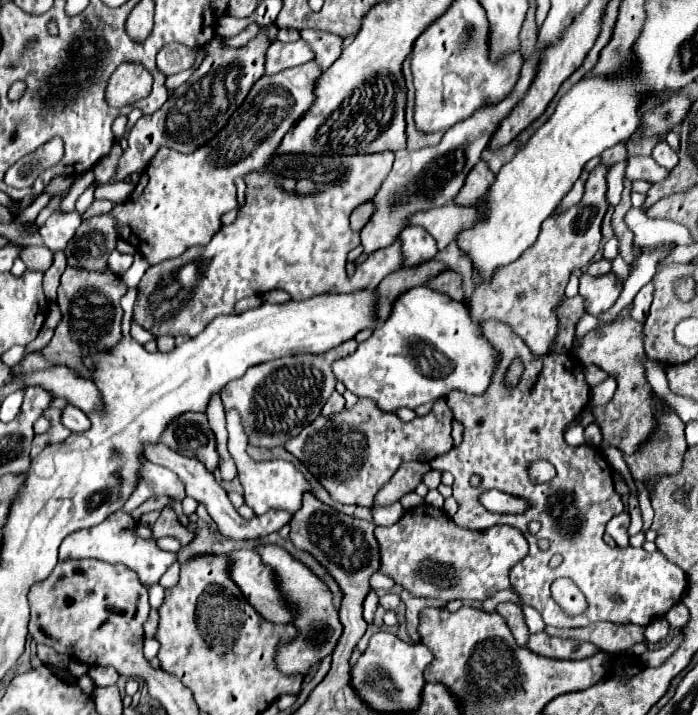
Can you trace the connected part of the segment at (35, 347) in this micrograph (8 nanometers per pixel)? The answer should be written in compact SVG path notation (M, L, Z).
M44 327L44 329L40 331L40 335L38 335L30 345L26 346L26 355L39 351L44 347L44 345L48 345L48 343L50 343L50 339L52 339L52 335L54 335L54 329Z

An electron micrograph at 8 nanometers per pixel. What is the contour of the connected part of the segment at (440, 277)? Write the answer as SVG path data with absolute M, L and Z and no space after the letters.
M444 269L438 275L430 277L426 281L426 285L432 287L432 289L436 289L436 291L442 291L442 293L450 295L456 301L462 301L464 299L464 293L462 293L462 277L456 271L452 271L452 269Z

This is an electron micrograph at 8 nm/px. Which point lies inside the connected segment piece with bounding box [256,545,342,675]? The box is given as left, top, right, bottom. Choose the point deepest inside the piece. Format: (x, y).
(317, 620)

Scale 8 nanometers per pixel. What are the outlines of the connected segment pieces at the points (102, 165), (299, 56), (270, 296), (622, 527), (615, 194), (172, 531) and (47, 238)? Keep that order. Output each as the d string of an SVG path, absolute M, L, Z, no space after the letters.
M114 143L112 151L104 159L100 159L100 163L94 167L96 181L112 181L116 177L116 167L122 154L123 150L119 143Z
M294 41L294 43L272 43L266 51L266 75L274 75L282 69L288 67L296 67L302 63L308 63L314 59L312 49L302 41Z
M274 289L274 291L268 291L266 295L262 295L262 299L264 299L266 303L286 303L286 301L290 301L292 297L290 297L286 291Z
M624 511L610 519L606 533L610 533L620 547L626 547L628 545L628 527L630 527L630 515Z
M626 161L612 165L608 173L608 193L606 193L606 199L610 205L616 205L620 201L620 195L624 189L624 177L626 177Z
M166 505L166 507L162 509L160 519L152 525L152 531L154 531L154 539L164 537L164 535L176 535L176 537L180 537L182 547L188 547L188 545L192 543L192 539L196 537L194 531L190 531L188 527L184 527L184 525L178 521L172 505Z
M56 209L48 221L40 227L40 235L44 239L44 245L50 251L62 251L68 241L74 237L74 231L82 223L80 213L76 211L60 211Z

